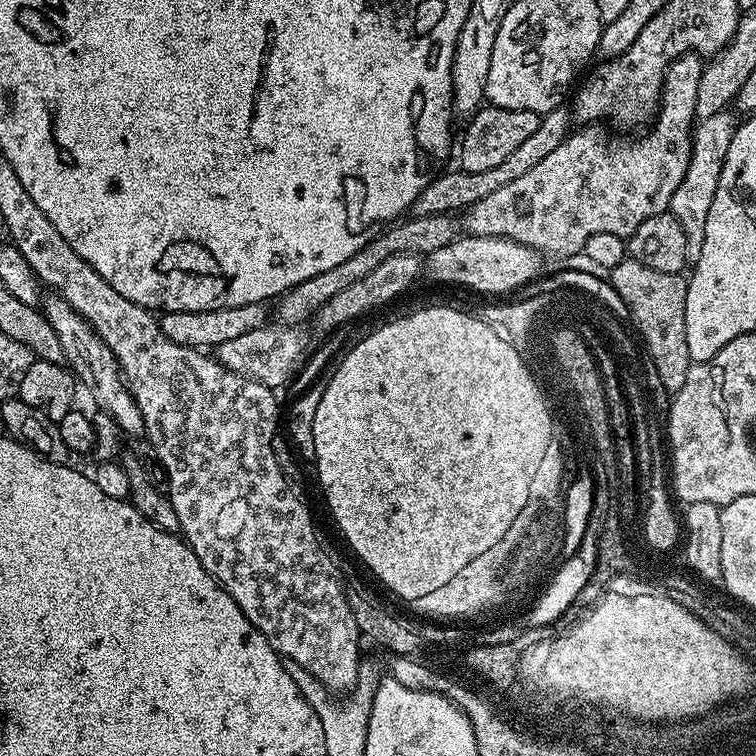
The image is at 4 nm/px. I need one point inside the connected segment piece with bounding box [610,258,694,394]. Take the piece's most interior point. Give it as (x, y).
(655, 300)

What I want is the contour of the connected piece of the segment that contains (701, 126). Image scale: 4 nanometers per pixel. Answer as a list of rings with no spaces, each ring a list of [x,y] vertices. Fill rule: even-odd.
[[[725,110],[718,114],[710,114],[710,118],[695,125],[690,166],[686,166],[686,176],[679,183],[678,190],[674,190],[670,209],[672,216],[678,218],[678,222],[682,222],[689,261],[699,260],[702,254],[702,242],[706,238],[706,218],[710,214],[711,204],[714,203],[714,190],[718,190],[718,178],[722,174],[726,150],[730,150],[730,138],[736,133],[737,123],[737,117],[731,111]]]

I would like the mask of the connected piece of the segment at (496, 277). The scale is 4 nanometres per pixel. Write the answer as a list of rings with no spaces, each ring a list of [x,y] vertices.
[[[464,234],[442,246],[442,250],[428,253],[426,272],[440,284],[465,284],[476,292],[512,292],[539,274],[540,260],[541,253],[522,242],[514,242],[504,236]]]

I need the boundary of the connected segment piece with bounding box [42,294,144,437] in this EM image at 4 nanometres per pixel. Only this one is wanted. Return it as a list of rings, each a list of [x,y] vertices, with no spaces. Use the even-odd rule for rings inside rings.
[[[55,294],[45,295],[42,300],[42,311],[44,317],[50,322],[50,326],[54,326],[54,334],[58,334],[58,342],[62,342],[62,350],[71,371],[82,385],[83,391],[85,388],[92,395],[92,400],[96,403],[95,407],[99,411],[110,414],[110,418],[118,422],[121,432],[129,437],[136,435],[139,437],[144,430],[142,414],[130,394],[128,384],[123,374],[120,373],[120,367],[110,348],[102,342],[102,338],[98,338],[96,331],[75,312],[70,302],[66,302],[62,297]]]

